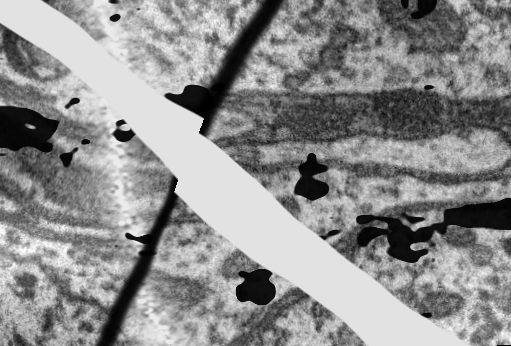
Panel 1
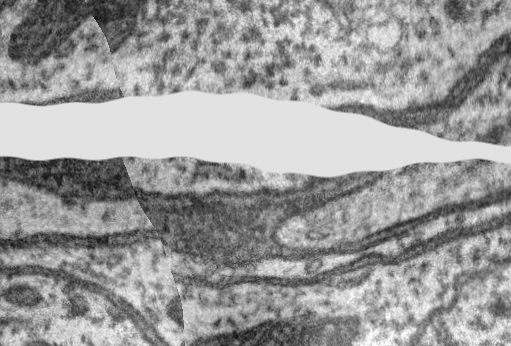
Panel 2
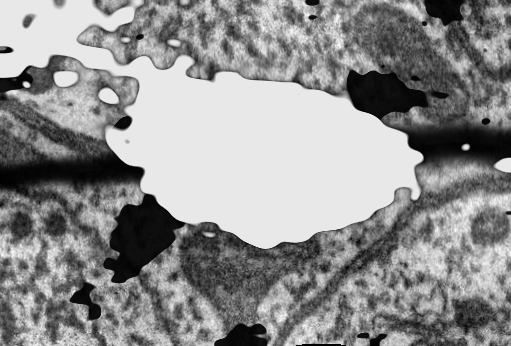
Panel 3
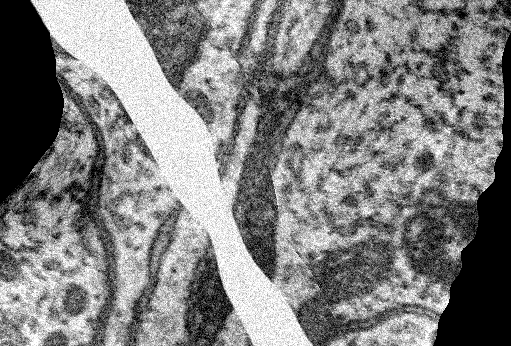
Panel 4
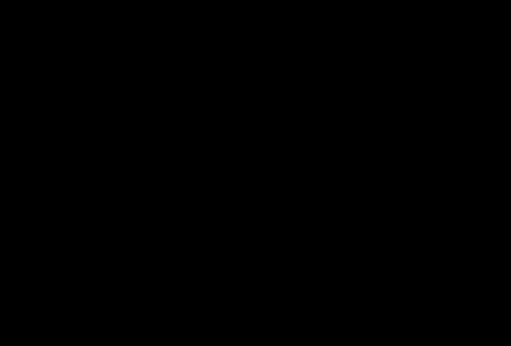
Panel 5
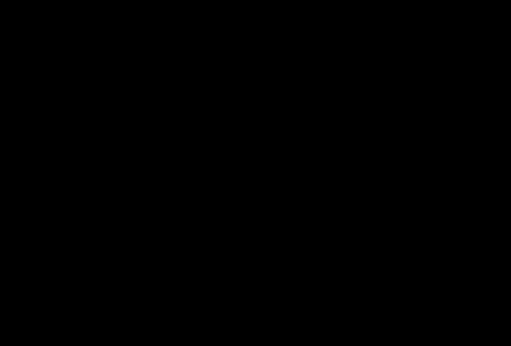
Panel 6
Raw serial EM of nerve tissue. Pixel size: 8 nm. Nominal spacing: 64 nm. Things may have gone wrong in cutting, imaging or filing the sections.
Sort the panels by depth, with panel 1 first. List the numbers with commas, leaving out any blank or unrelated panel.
1, 4, 3, 2

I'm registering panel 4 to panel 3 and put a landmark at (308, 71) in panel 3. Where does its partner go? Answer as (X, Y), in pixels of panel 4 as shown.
(358, 177)

